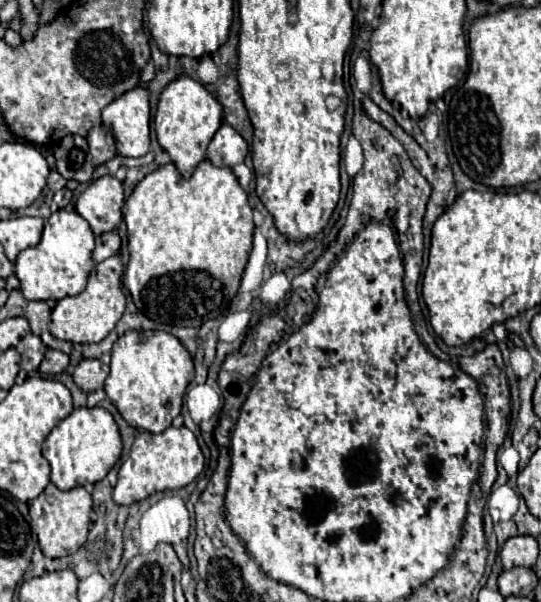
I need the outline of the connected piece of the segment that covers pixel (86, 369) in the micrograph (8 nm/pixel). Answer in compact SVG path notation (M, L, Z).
M85 358L77 364L73 372L73 380L85 392L93 392L93 390L103 388L107 374L109 374L109 366L105 362L95 360L95 358Z

